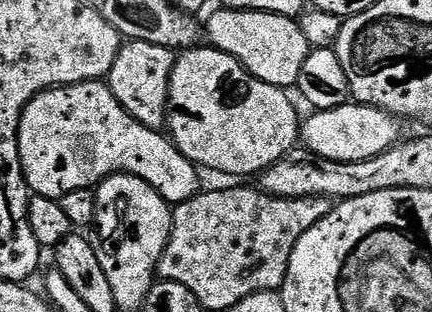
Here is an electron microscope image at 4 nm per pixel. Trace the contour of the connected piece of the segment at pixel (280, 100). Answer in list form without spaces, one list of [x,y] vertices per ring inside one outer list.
[[[212,46],[182,51],[174,59],[169,79],[169,115],[167,132],[173,145],[198,169],[210,168],[225,176],[253,176],[265,171],[299,144],[299,116],[289,101],[290,93],[255,78],[231,54]]]

